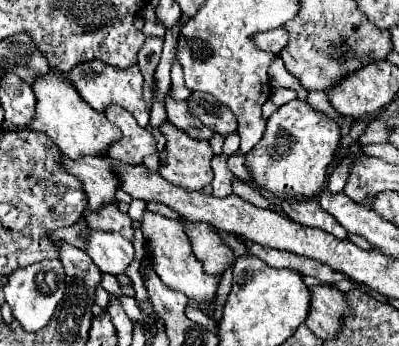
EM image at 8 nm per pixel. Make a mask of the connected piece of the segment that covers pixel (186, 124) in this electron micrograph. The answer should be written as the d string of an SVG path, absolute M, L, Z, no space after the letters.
M171 94L165 98L165 106L167 106L167 120L177 126L179 130L187 132L191 138L199 138L199 140L207 140L213 136L213 130L209 130L207 126L203 126L203 122L199 122L199 118L191 116L187 112L187 100L173 100Z

